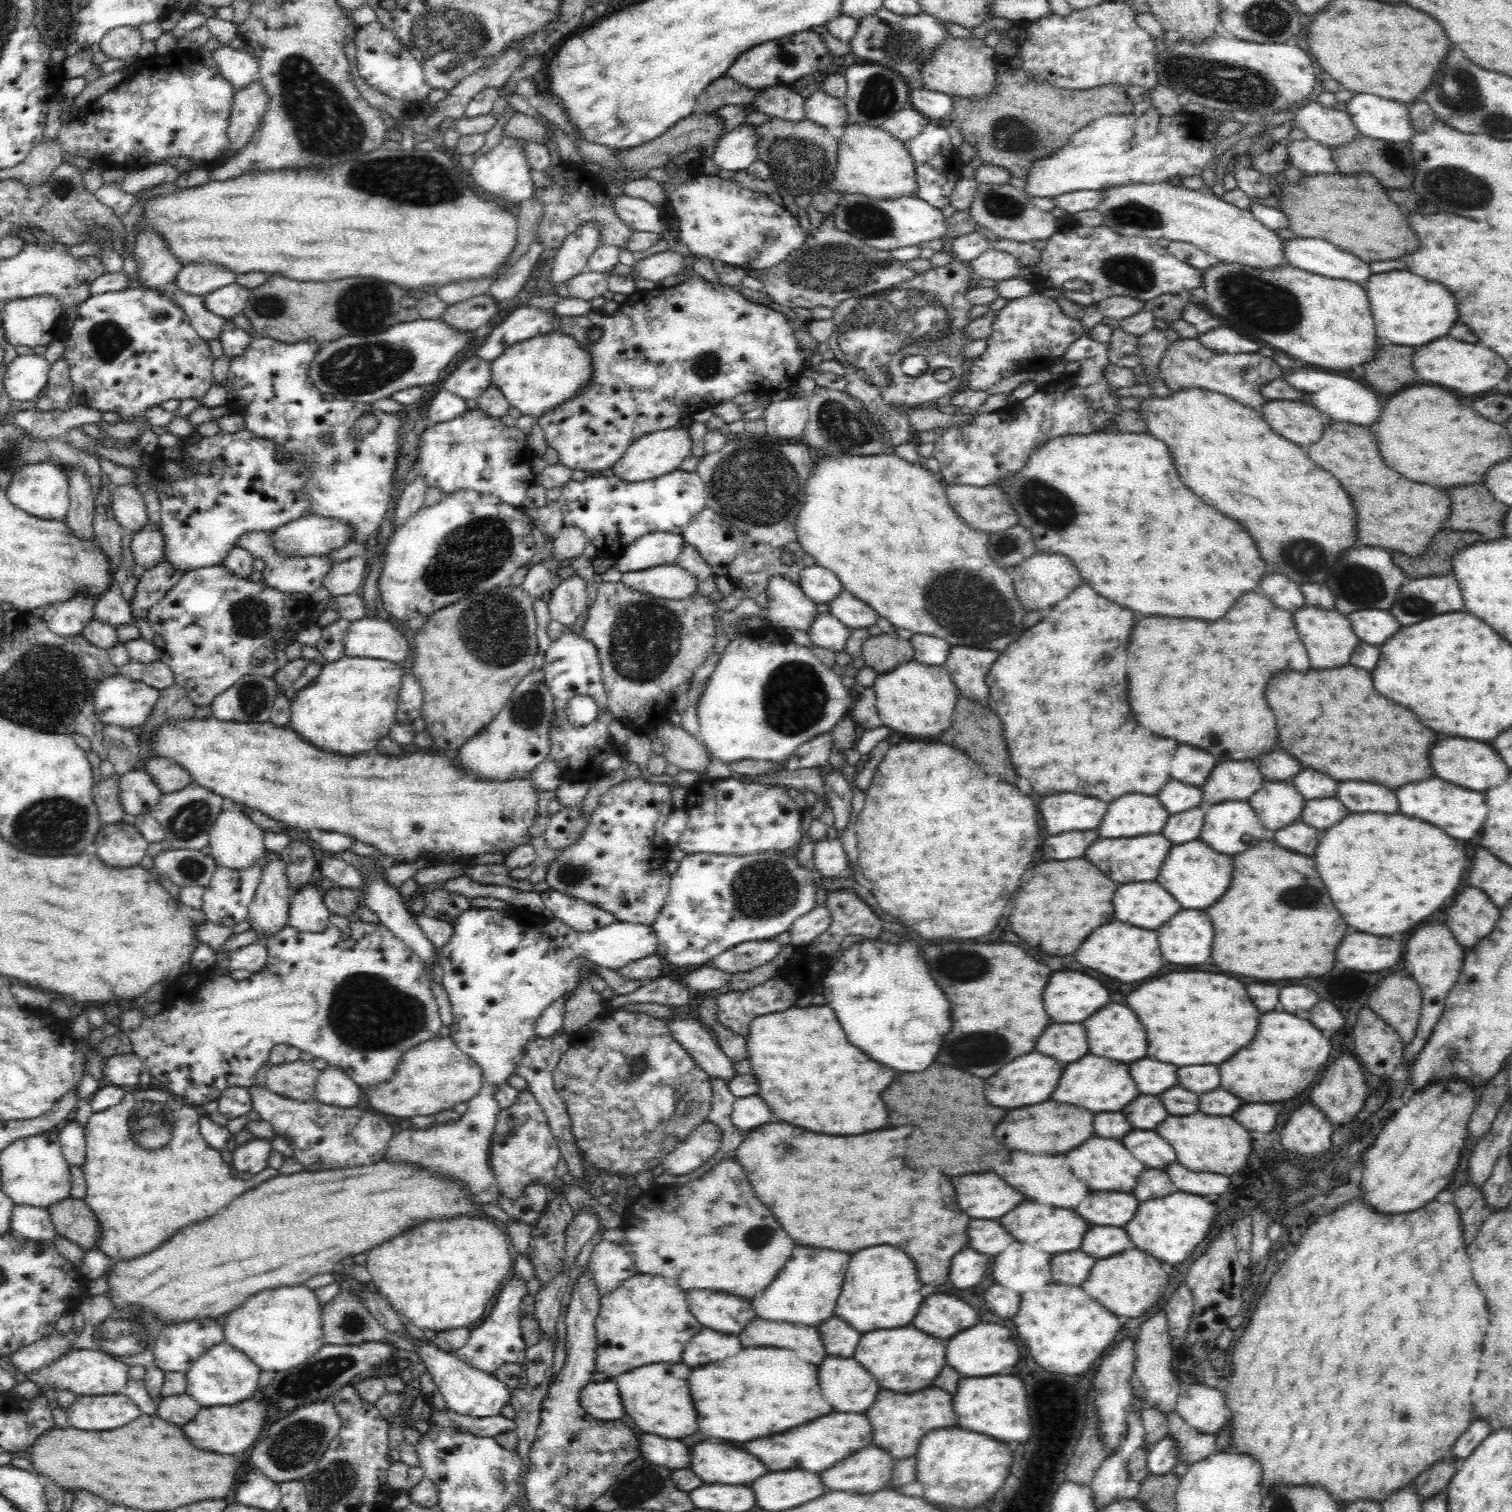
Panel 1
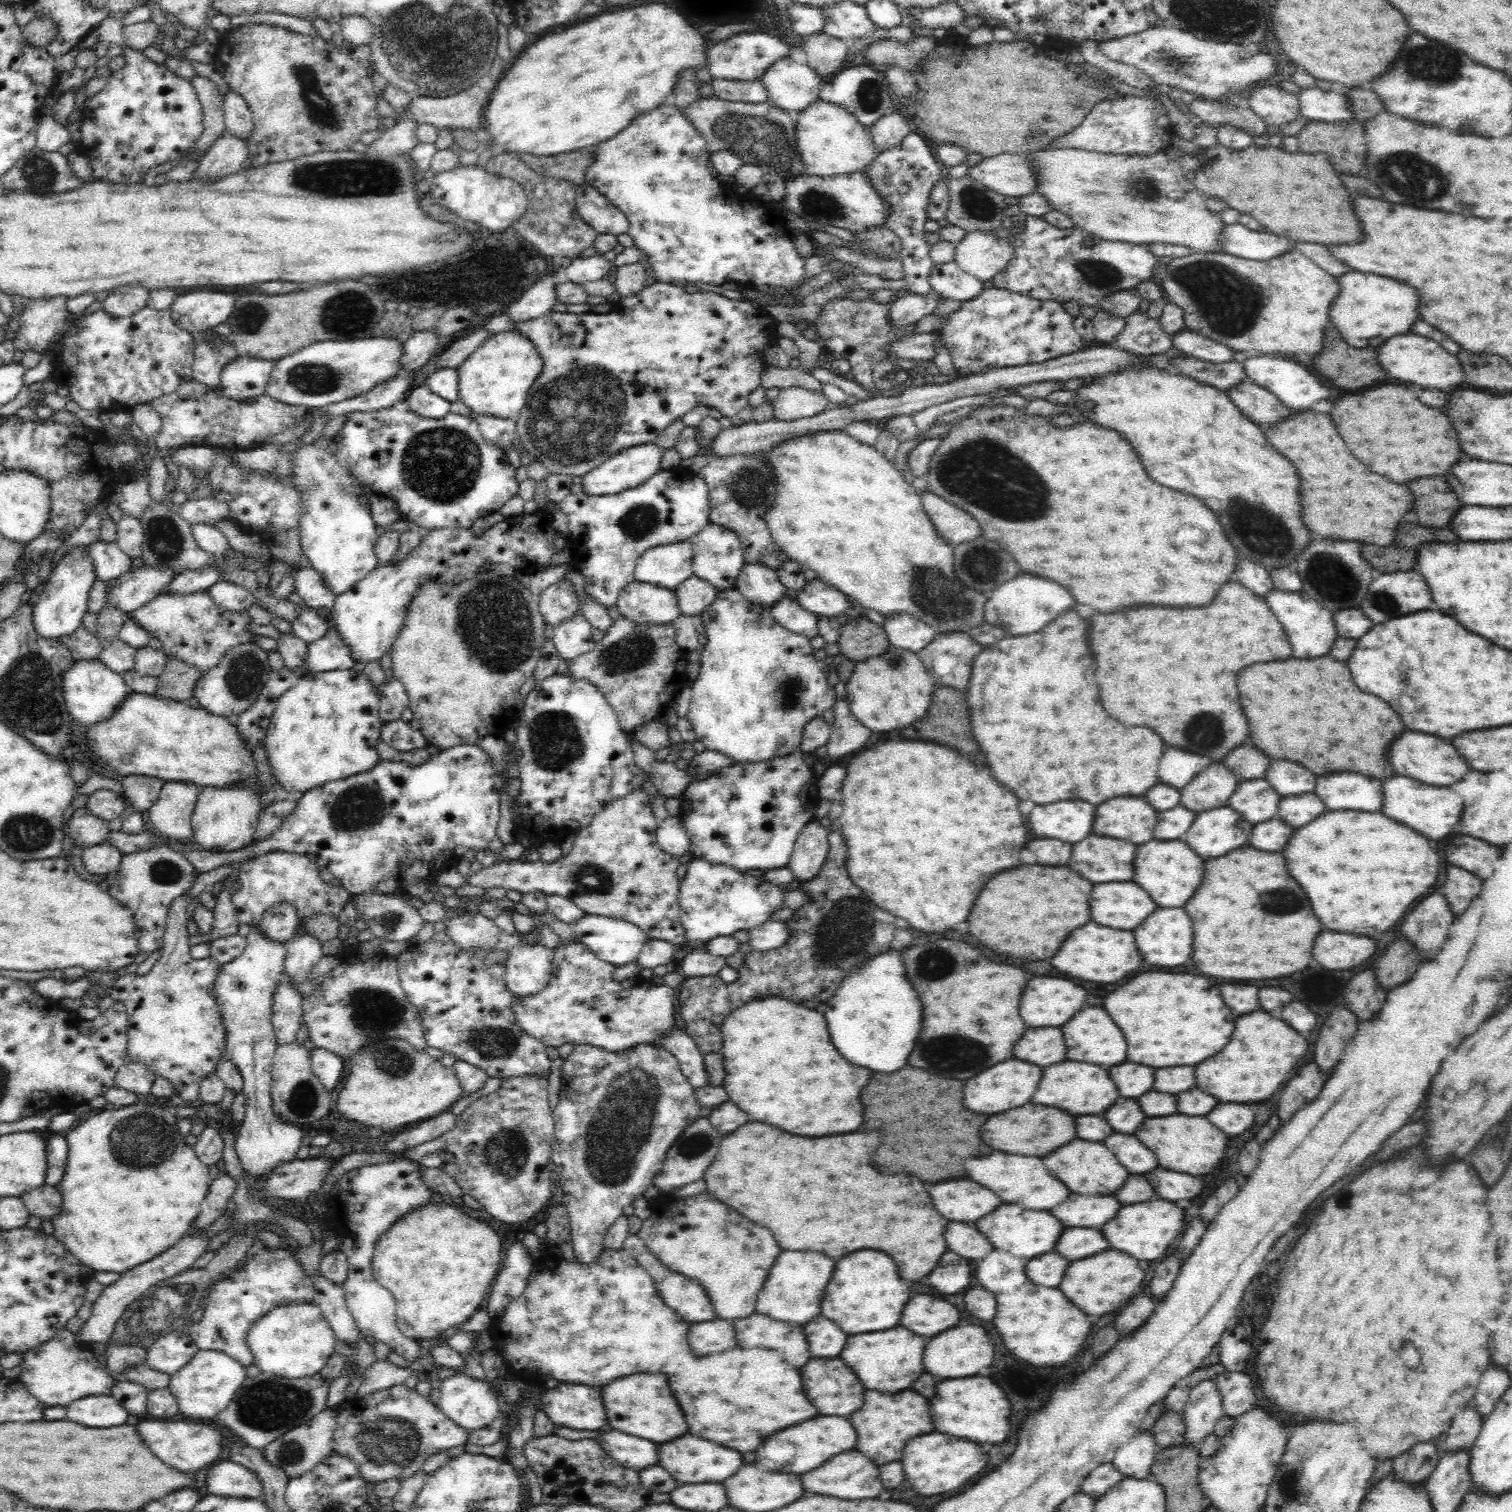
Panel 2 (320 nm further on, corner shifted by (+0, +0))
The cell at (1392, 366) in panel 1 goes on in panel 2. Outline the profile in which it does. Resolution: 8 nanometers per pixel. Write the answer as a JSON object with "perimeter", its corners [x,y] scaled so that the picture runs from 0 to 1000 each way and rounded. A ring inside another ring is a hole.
{"perimeter":[[[880,216],[877,218],[877,222],[876,222],[876,230],[873,231],[873,234],[868,235],[868,239],[869,239],[869,243],[876,249],[878,250],[881,254],[885,255],[885,257],[890,257],[890,258],[897,258],[897,257],[903,257],[906,254],[910,254],[911,251],[915,251],[915,245],[911,242],[911,238],[910,238],[910,231],[906,231],[906,230],[902,230],[902,231],[898,231],[898,230],[893,230],[886,220]]]}

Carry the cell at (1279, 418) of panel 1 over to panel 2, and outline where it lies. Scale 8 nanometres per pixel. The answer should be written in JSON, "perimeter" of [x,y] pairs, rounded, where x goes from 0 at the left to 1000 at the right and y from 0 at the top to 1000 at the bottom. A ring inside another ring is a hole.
{"perimeter":[[[825,251],[821,251],[820,254],[815,255],[811,259],[816,269],[828,280],[832,281],[835,285],[856,272],[856,271],[849,269],[848,266],[839,257]]]}

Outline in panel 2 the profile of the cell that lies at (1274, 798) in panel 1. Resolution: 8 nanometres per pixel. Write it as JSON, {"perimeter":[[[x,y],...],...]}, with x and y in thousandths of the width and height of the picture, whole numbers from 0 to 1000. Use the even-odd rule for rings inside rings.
{"perimeter":[[[836,515],[819,518],[810,533],[819,537],[827,545],[837,544],[843,540],[847,525]]]}

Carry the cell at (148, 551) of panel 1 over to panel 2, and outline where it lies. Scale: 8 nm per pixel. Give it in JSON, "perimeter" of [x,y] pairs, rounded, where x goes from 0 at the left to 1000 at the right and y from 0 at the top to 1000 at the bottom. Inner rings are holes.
{"perimeter":[[[64,358],[56,361],[54,364],[60,368],[62,374],[62,380],[66,384],[70,385],[78,382],[86,378],[87,370],[81,366],[77,359]]]}

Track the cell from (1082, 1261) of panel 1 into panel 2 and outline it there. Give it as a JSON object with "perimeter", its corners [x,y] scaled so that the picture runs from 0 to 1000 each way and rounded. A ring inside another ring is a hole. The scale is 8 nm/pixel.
{"perimeter":[[[693,828],[689,829],[687,832],[683,832],[679,836],[679,844],[687,849],[687,851],[693,851],[693,852],[698,852],[704,844],[704,840],[706,837],[706,833],[702,832],[698,828]]]}

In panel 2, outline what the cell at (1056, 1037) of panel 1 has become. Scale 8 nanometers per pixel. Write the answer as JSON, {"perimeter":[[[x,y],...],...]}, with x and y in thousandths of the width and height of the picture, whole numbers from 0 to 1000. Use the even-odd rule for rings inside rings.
{"perimeter":[[[684,680],[679,681],[677,685],[671,692],[671,700],[683,702],[685,705],[694,705],[705,698],[702,683],[700,680]]]}

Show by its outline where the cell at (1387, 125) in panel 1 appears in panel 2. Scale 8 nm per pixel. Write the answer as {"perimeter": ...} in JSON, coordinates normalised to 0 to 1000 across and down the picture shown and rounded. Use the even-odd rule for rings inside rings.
{"perimeter":[[[871,57],[859,58],[857,62],[860,77],[866,80],[889,81],[894,79],[893,68],[885,58],[876,60]]]}

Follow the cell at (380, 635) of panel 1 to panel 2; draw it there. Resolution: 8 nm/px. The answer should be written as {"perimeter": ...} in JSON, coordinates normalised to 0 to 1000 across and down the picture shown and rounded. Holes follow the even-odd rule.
{"perimeter":[[[214,420],[208,425],[202,425],[201,441],[202,441],[202,446],[203,446],[221,443],[231,443],[235,442],[235,439],[230,428],[226,425],[224,421],[218,423]]]}

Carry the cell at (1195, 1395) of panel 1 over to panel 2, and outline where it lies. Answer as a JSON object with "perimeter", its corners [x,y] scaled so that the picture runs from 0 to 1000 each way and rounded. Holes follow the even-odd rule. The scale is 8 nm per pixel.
{"perimeter":[[[810,907],[803,913],[804,919],[808,923],[810,936],[819,938],[830,930],[829,918],[827,910],[821,907]]]}

